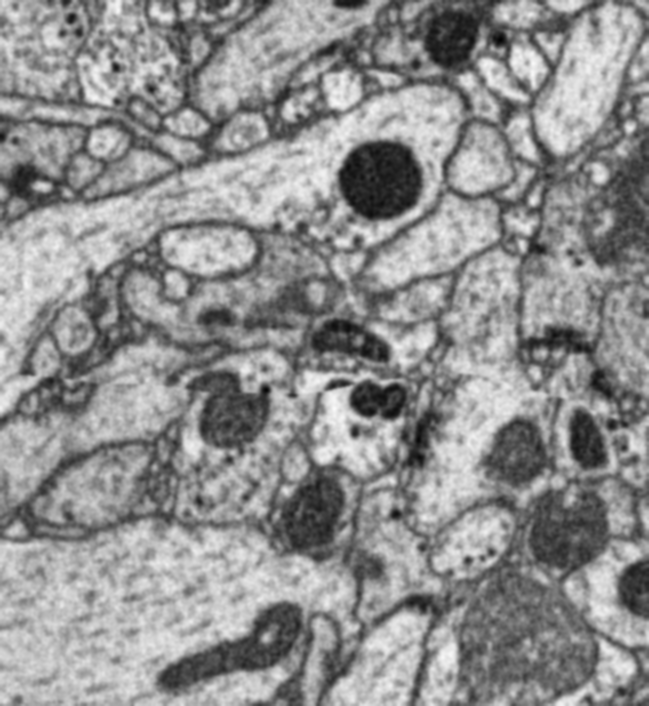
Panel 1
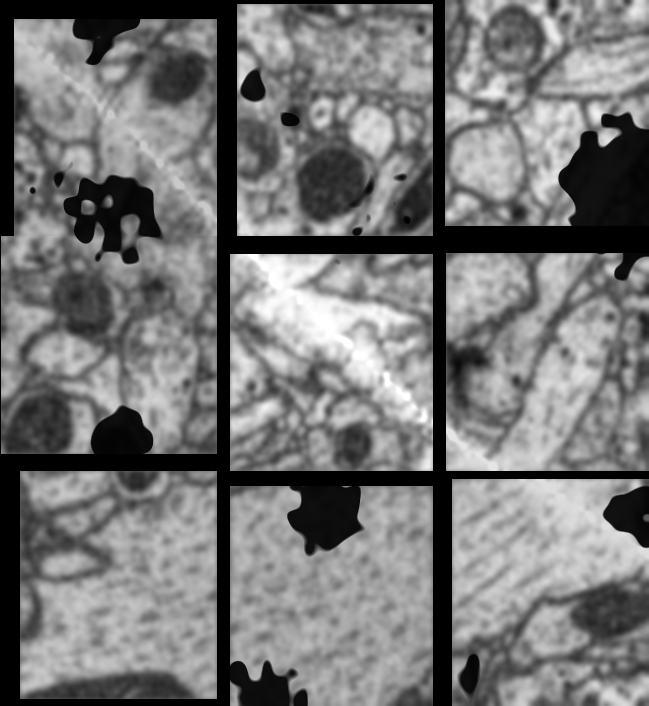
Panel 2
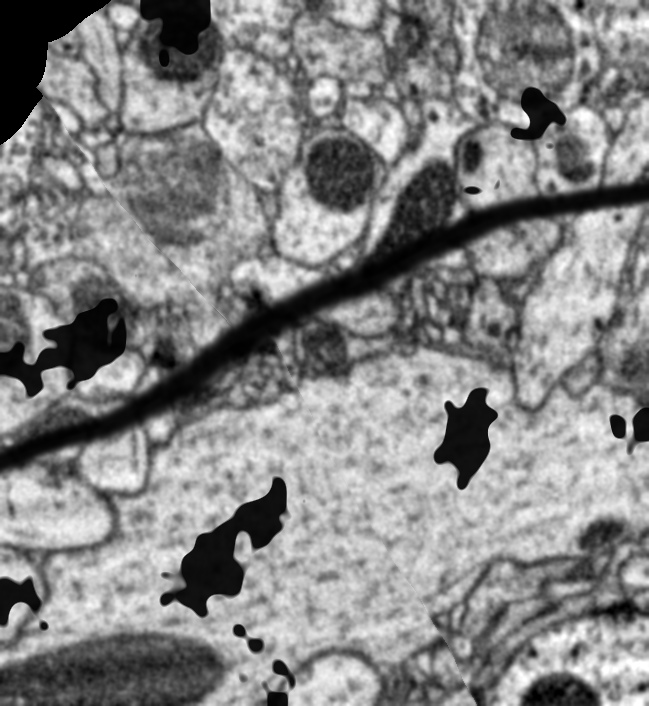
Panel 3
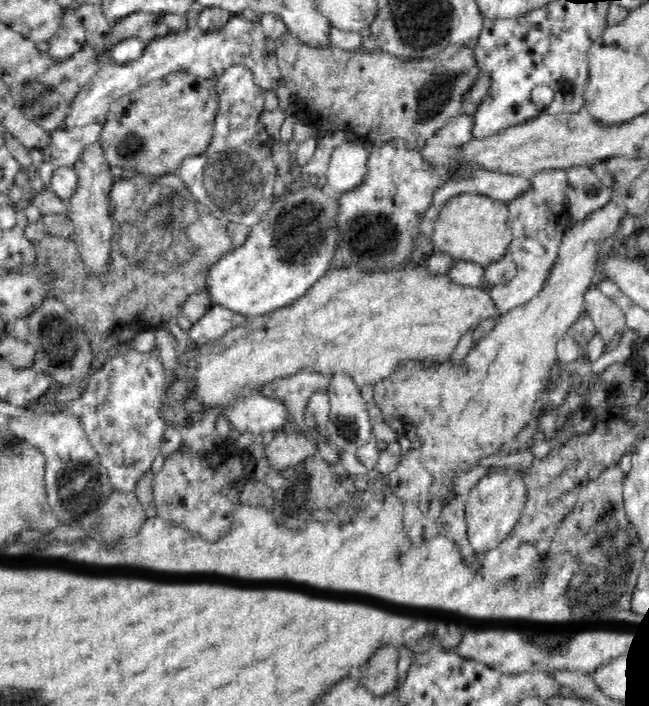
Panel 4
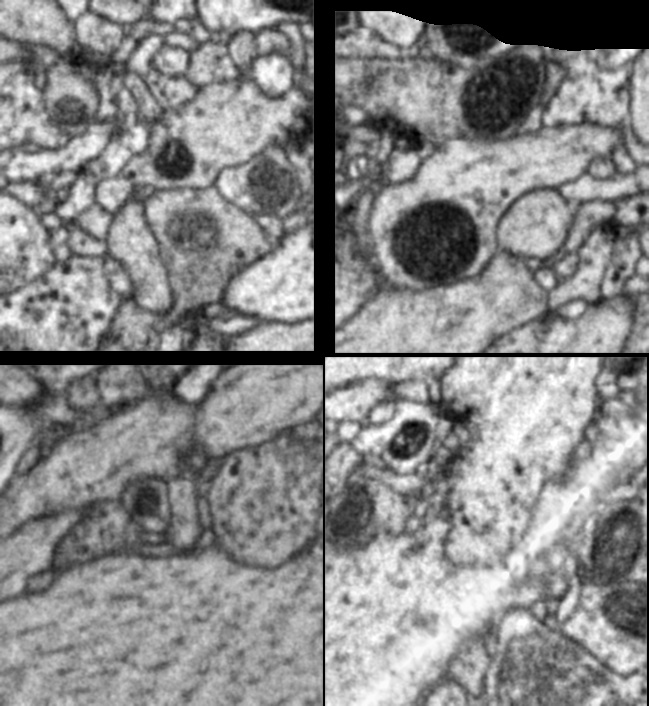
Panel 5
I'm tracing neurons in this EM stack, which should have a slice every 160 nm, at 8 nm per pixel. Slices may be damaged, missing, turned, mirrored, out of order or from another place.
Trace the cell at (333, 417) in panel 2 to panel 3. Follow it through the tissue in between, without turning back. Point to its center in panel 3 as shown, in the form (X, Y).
(369, 314)

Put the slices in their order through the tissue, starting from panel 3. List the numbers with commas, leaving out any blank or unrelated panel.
3, 2, 4, 5, 1

